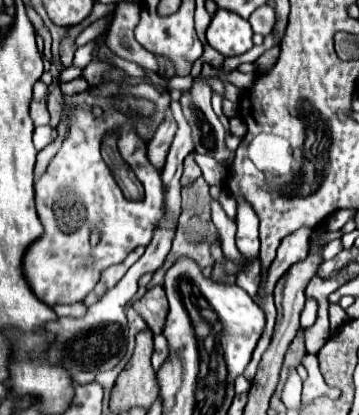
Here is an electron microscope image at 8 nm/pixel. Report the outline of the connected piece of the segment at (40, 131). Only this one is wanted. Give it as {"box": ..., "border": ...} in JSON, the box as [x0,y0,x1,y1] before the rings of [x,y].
{"box":[33,125,53,151],"border":[[[51,125],[35,127],[33,141],[35,141],[35,147],[37,147],[37,151],[41,151],[43,147],[47,147],[47,145],[53,141],[53,127],[51,127]]]}

